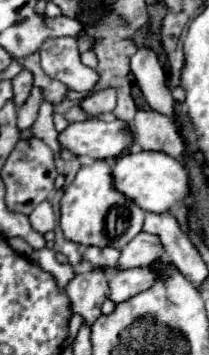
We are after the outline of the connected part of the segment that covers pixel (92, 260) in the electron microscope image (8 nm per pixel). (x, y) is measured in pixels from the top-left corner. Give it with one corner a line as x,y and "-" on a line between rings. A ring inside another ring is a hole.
82,247
82,261
90,263
92,267
114,267
116,265
116,257
120,257
118,249
112,247
104,247
104,249
96,249
96,247

